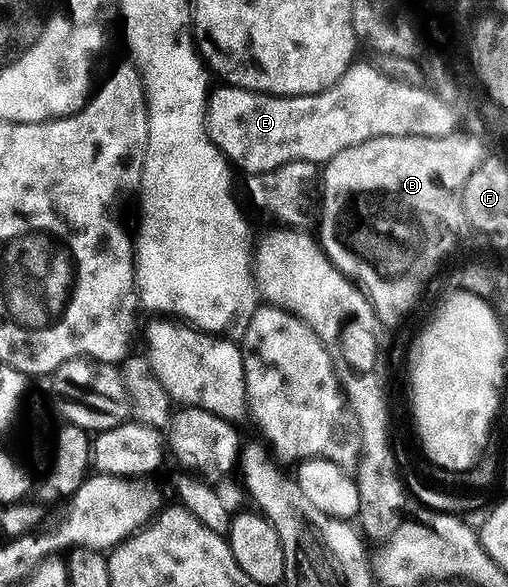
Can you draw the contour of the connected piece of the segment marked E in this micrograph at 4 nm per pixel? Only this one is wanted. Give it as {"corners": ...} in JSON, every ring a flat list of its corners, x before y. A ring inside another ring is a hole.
{"corners":[[360,64,351,65,349,70,345,72,345,75,336,84,329,88,329,90,322,91,321,94,316,95,282,98,278,95,259,94,256,91,240,90,238,87,227,84,221,85,221,87,221,90,217,94,215,91,208,99,208,135,214,140,214,144,219,150,228,157,228,161,232,163,233,167,237,171,245,170,245,175,248,176,274,172,286,164,294,164,295,162,326,164,330,160,334,160,334,156,338,156,338,152,342,152,346,148,354,148,358,144,366,144,375,138,445,138,446,136,457,133,460,126,460,118,454,112,454,108,450,108,450,104,442,101,431,89,396,83,389,76,384,75,376,64,370,64,370,66,360,66]]}

